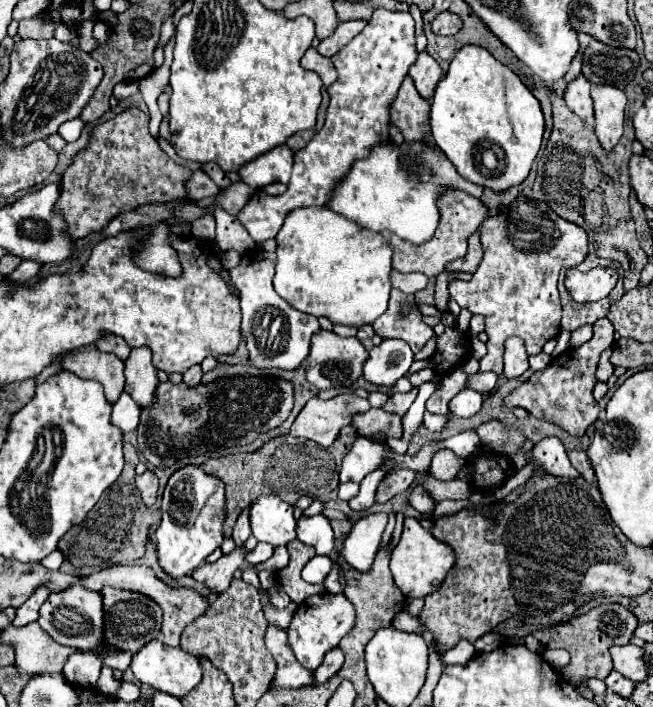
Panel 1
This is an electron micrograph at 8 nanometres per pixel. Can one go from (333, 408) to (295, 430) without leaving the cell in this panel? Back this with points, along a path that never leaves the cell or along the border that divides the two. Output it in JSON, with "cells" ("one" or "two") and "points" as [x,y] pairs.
{"cells":"one","points":[[309,415]]}

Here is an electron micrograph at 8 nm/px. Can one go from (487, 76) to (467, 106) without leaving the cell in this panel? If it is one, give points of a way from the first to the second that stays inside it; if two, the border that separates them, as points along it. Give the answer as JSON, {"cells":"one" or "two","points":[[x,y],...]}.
{"cells":"one","points":[[473,89]]}

